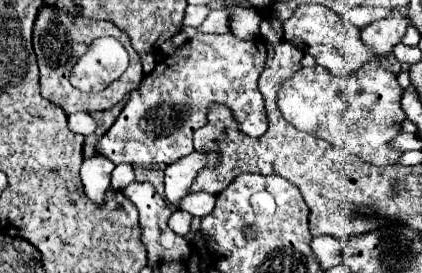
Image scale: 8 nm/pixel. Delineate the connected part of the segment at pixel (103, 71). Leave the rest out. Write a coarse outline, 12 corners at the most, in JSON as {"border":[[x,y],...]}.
{"border":[[97,38],[71,70],[71,84],[99,92],[127,70],[115,38]]}

